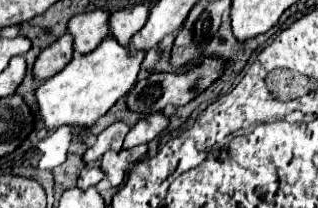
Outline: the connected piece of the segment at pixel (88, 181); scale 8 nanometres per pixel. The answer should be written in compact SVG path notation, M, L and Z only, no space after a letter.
M95 164L95 166L85 166L85 168L81 170L81 176L79 176L77 186L79 186L81 190L87 190L87 188L95 186L99 180L103 180L103 170L101 170L97 164Z

